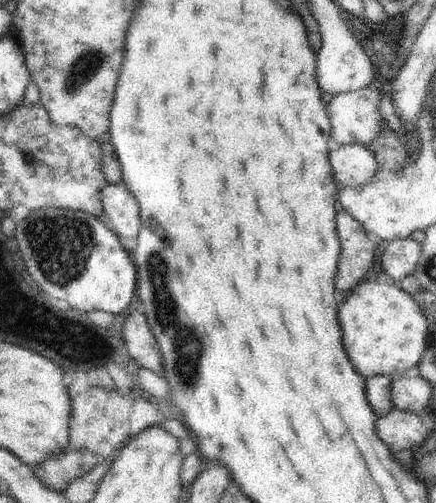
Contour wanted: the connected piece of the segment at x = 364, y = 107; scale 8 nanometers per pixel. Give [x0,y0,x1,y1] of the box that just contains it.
[330,84,385,145]

